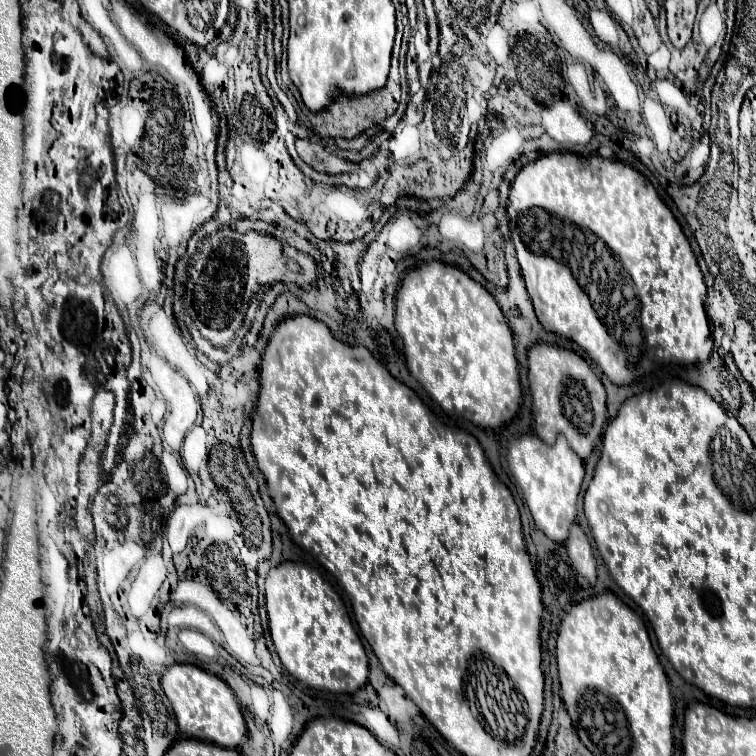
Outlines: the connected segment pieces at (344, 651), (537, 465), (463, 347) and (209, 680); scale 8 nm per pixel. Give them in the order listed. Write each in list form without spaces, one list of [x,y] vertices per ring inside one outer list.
[[[286,561],[266,577],[268,627],[282,665],[288,673],[312,689],[354,693],[368,679],[368,659],[358,633],[352,627],[344,601],[332,585],[324,583],[316,569]]]
[[[522,435],[508,443],[508,465],[522,487],[524,501],[536,527],[544,531],[548,539],[564,543],[568,539],[570,525],[576,521],[576,501],[584,479],[582,459],[568,447],[568,441],[562,435],[552,447],[536,435]]]
[[[430,261],[410,271],[396,295],[396,329],[404,341],[412,377],[446,413],[458,413],[484,429],[496,429],[518,415],[522,387],[512,331],[496,299],[464,271],[440,261]]]
[[[176,663],[164,671],[162,689],[174,707],[180,733],[200,741],[216,743],[220,747],[240,747],[246,735],[246,721],[234,691],[220,677],[210,675],[194,665]]]

